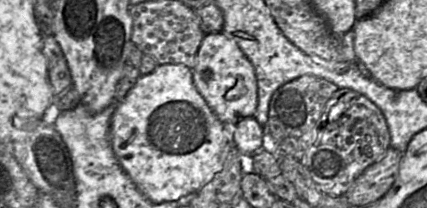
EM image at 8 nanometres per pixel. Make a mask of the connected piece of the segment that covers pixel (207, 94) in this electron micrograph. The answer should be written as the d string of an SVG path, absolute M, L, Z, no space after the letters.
M223 32L205 34L192 74L196 89L220 121L235 126L243 118L254 117L258 105L254 66L237 43Z

